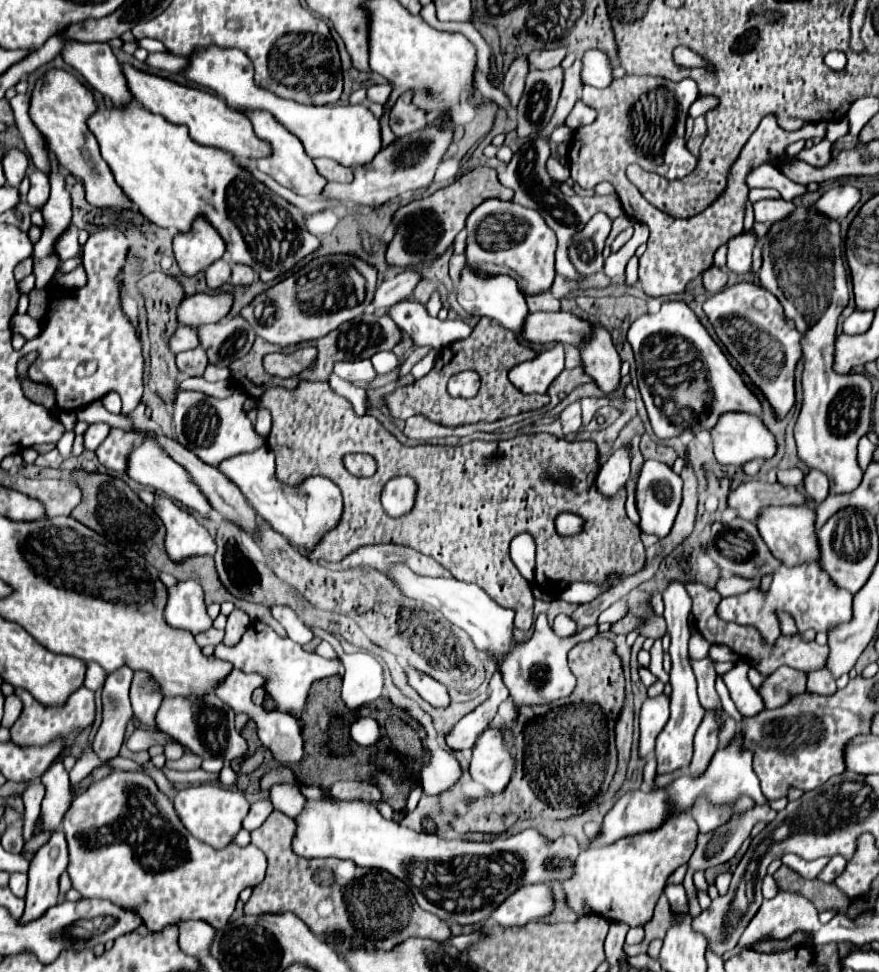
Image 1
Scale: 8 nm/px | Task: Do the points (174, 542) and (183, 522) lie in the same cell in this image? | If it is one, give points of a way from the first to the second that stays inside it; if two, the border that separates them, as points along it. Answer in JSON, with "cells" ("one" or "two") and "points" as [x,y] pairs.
{"cells":"one","points":[[179,532]]}

